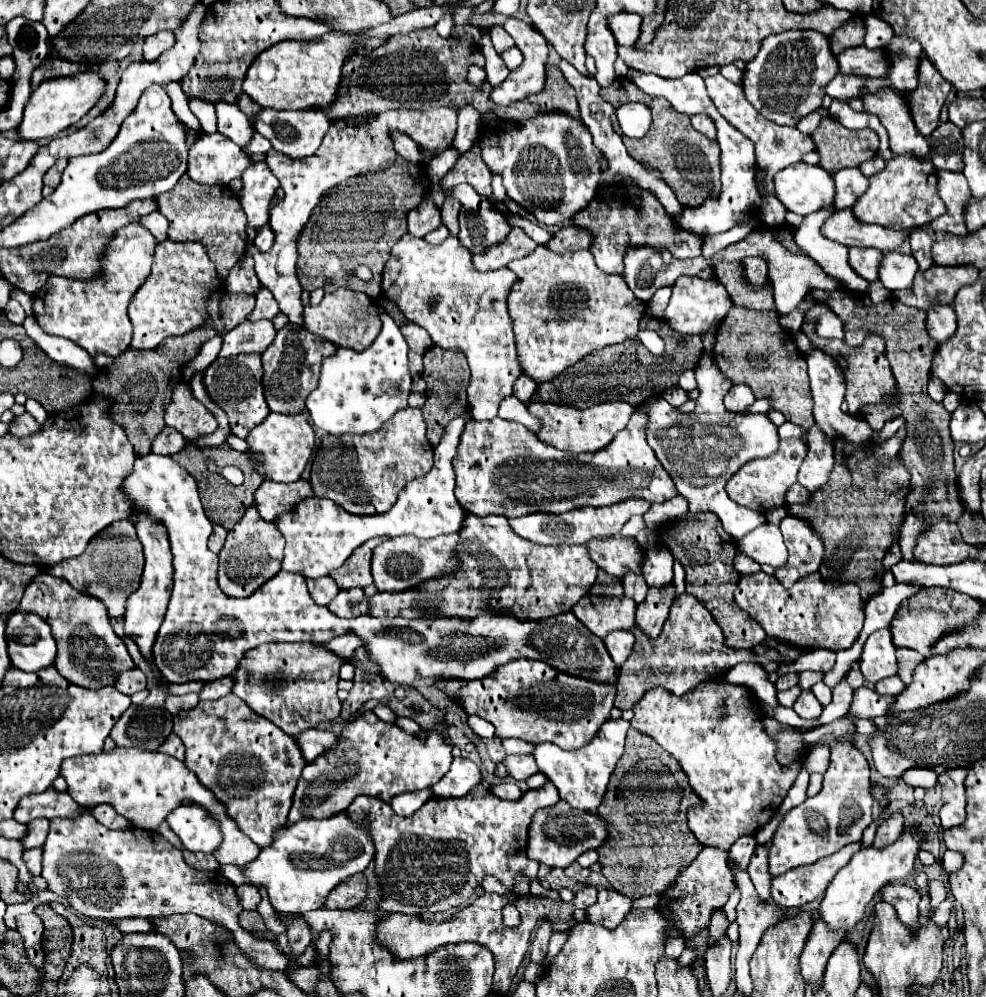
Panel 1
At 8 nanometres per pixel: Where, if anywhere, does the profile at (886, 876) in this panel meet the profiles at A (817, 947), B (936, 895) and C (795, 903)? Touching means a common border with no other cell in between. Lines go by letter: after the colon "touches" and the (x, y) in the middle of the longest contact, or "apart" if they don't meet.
A: touches (829, 927)
B: apart
C: touches (840, 869)

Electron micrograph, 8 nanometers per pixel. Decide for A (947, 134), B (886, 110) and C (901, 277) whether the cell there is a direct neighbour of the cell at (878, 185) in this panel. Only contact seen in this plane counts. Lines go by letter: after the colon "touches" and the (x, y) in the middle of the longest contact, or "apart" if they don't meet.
A: touches (933, 163)
B: touches (912, 152)
C: apart

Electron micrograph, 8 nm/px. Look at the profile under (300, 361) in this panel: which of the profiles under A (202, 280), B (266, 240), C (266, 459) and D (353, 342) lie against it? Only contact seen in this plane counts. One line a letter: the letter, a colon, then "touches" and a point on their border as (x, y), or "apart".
A: apart
B: apart
C: touches (288, 414)
D: touches (319, 335)

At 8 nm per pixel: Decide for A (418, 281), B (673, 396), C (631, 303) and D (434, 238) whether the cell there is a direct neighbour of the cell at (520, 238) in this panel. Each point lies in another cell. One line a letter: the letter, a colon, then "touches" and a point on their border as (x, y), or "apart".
A: touches (481, 271)
B: apart
C: touches (523, 257)
D: apart

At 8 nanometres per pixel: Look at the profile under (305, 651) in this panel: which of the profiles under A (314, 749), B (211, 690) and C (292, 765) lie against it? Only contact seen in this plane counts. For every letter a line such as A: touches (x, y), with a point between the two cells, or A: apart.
A: touches (304, 730)
B: touches (233, 683)
C: touches (262, 715)

